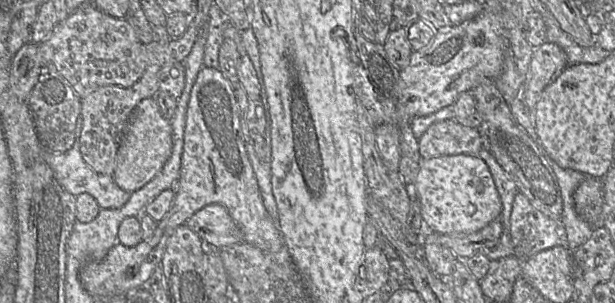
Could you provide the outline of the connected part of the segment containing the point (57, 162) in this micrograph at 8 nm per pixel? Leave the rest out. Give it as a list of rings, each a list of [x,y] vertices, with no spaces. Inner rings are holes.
[[[79,117],[75,129],[75,144],[71,149],[64,153],[50,153],[43,151],[43,159],[53,170],[58,183],[71,195],[76,197],[79,194],[87,193],[95,199],[101,209],[121,208],[129,199],[130,193],[121,189],[115,183],[113,176],[96,173],[82,157],[79,143],[82,122],[82,117]]]

